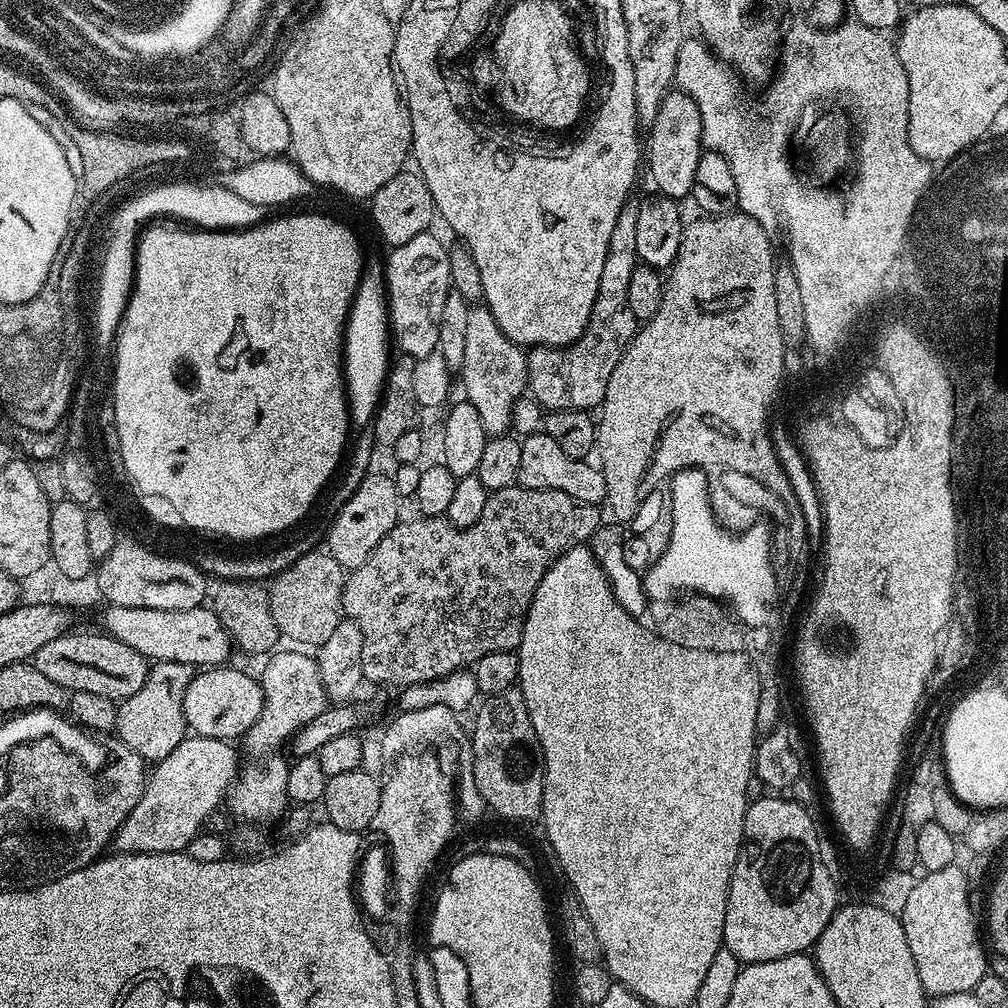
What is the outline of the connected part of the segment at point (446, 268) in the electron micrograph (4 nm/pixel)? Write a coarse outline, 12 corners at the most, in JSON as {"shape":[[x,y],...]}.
{"shape":[[431,231],[386,257],[394,344],[438,349],[452,279]]}

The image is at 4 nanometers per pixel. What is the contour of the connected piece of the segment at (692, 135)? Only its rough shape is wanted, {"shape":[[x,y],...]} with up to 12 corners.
{"shape":[[669,92],[646,136],[659,195],[691,197],[703,142],[695,98]]}

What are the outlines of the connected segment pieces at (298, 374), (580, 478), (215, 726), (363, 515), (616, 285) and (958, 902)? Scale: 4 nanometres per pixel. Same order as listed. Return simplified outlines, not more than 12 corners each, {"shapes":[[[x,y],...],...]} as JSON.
{"shapes":[[[343,219],[142,234],[124,470],[260,540],[349,443]],[[544,431],[520,440],[516,484],[597,506],[595,463],[570,458]],[[208,666],[186,686],[184,723],[229,742],[258,722],[259,679]],[[373,471],[339,508],[326,550],[362,566],[401,519],[391,475]],[[639,203],[624,205],[586,330],[527,353],[544,410],[596,410],[635,338]],[[924,872],[899,914],[932,998],[986,971],[968,876]]]}

